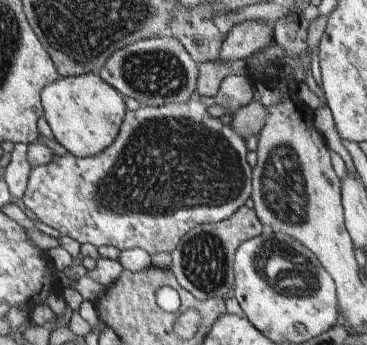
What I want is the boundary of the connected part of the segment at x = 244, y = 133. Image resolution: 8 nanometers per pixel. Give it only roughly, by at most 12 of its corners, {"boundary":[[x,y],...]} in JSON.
{"boundary":[[253,100],[231,116],[241,138],[260,136],[268,107]]}

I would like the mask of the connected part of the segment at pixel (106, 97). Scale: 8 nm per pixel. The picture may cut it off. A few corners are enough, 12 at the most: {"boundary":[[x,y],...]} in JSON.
{"boundary":[[98,73],[42,92],[54,138],[79,158],[107,150],[127,110]]}

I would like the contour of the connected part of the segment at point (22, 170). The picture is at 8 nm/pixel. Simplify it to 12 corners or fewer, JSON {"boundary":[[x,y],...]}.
{"boundary":[[16,143],[4,179],[12,200],[28,189],[32,164],[29,145]]}

